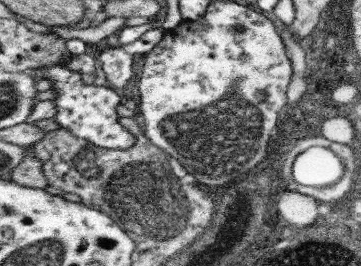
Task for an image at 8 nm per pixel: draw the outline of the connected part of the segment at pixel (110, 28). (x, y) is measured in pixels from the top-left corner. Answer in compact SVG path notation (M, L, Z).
M107 17L97 26L88 26L86 28L71 28L62 26L50 26L51 34L56 34L63 39L77 38L84 43L107 44L111 35L124 27L126 17Z

